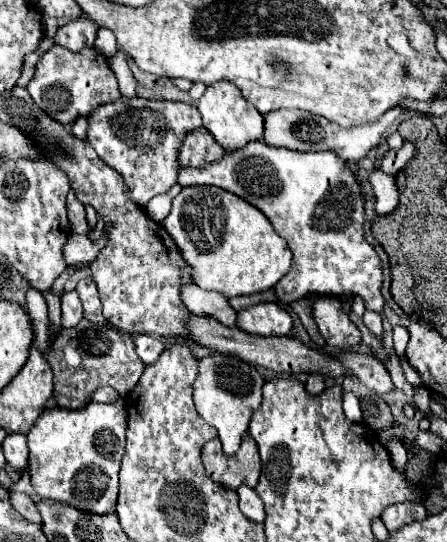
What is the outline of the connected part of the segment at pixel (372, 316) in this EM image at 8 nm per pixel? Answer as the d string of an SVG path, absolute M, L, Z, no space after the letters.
M364 310L364 324L372 330L372 334L376 336L376 338L380 338L382 336L382 318L380 318L380 314L378 312L366 312Z

